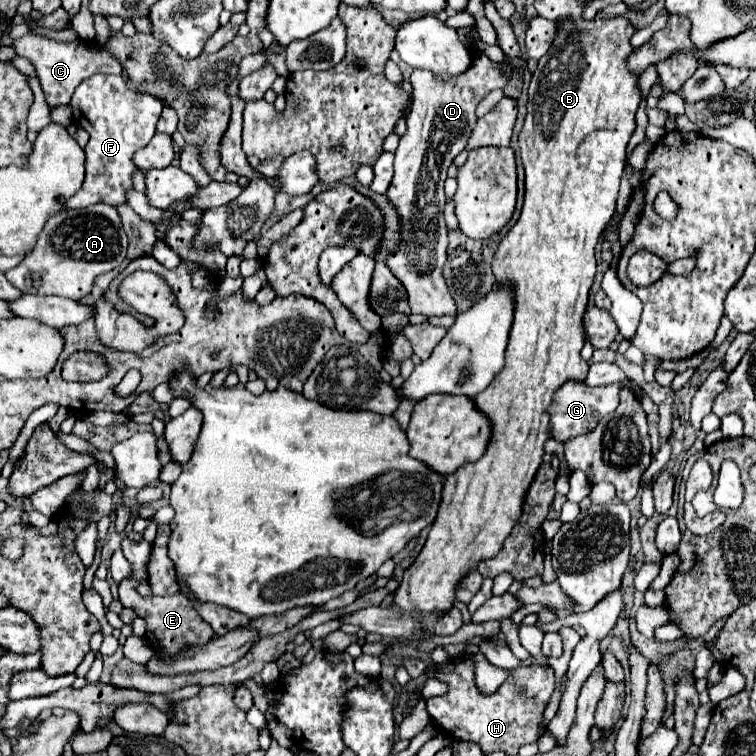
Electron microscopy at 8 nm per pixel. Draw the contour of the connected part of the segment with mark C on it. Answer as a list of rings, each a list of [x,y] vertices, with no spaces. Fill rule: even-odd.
[[[32,10],[30,22],[26,22],[30,30],[24,38],[14,42],[14,50],[16,50],[18,56],[24,56],[32,62],[32,66],[36,70],[36,76],[40,78],[40,84],[42,84],[42,90],[44,90],[44,96],[46,96],[46,102],[48,102],[50,108],[60,106],[60,104],[70,104],[70,98],[72,98],[76,86],[92,74],[98,74],[98,72],[120,74],[122,72],[122,66],[118,64],[118,60],[114,56],[110,56],[108,52],[92,50],[90,42],[76,40],[76,42],[66,42],[66,46],[64,46],[64,42],[50,40],[48,36],[38,34],[36,28],[40,28],[40,24],[38,24],[40,18],[42,18],[42,14],[38,10]]]

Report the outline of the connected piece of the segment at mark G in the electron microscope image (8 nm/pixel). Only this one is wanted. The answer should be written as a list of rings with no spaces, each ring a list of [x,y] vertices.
[[[566,382],[556,392],[556,396],[554,396],[556,402],[550,408],[554,440],[566,442],[572,436],[590,432],[602,416],[606,416],[608,412],[612,412],[618,406],[618,392],[620,392],[618,384],[608,384],[608,386],[602,386],[602,388],[588,388],[584,382]]]

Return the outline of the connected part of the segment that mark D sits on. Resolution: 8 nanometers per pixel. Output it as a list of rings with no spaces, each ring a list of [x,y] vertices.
[[[476,52],[474,62],[468,72],[464,72],[458,78],[452,80],[436,80],[432,72],[428,70],[414,70],[410,80],[412,80],[412,106],[410,114],[406,116],[408,130],[400,138],[400,146],[396,150],[396,160],[394,160],[394,180],[386,192],[386,196],[392,200],[396,206],[398,214],[402,216],[402,246],[386,258],[388,268],[392,274],[406,286],[408,290],[408,302],[412,308],[412,314],[424,314],[424,316],[456,316],[456,304],[446,288],[446,282],[442,278],[442,266],[446,262],[446,246],[448,246],[448,228],[444,222],[444,180],[446,180],[446,170],[452,164],[452,160],[466,148],[468,136],[472,134],[472,128],[476,126],[476,106],[480,100],[496,88],[504,88],[512,76],[512,70],[506,64],[492,62],[484,54]]]

